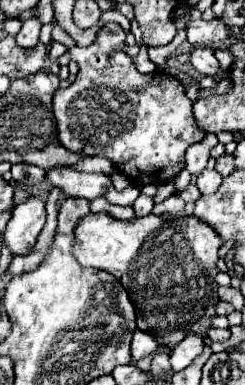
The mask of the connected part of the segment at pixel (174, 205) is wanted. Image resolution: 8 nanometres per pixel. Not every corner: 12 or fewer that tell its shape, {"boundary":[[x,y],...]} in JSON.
{"boundary":[[177,194],[155,204],[153,214],[183,212],[185,202]]}

